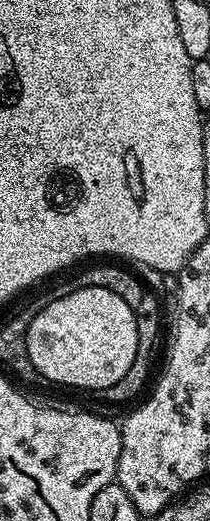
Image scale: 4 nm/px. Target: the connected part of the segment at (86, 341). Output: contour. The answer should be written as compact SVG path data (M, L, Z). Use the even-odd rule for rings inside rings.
M107 287L70 289L70 293L47 302L34 317L28 318L26 352L39 374L53 385L104 391L119 383L131 371L131 363L135 363L139 343L137 320L131 307L115 291L107 291Z

